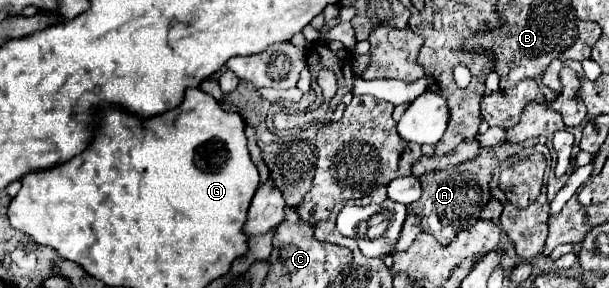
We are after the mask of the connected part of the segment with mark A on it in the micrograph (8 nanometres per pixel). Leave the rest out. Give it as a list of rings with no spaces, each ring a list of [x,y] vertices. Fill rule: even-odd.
[[[480,148],[476,158],[472,158],[470,162],[462,162],[458,166],[420,176],[422,198],[408,208],[414,214],[420,214],[424,232],[432,234],[442,246],[446,246],[460,230],[474,224],[480,218],[486,200],[490,198],[488,182],[492,178],[492,170],[502,162],[504,152],[506,148]]]

